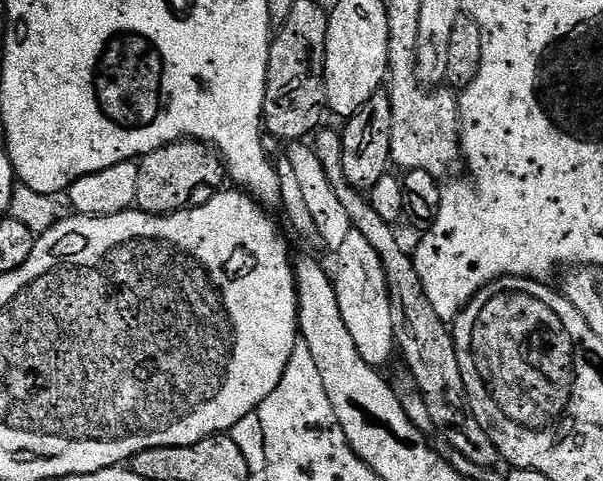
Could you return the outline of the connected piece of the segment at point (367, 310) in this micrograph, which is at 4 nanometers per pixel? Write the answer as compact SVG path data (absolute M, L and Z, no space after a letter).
M352 231L335 253L337 267L333 269L334 287L343 323L354 338L359 355L367 364L384 368L395 355L396 339L391 325L390 293L387 289L386 271L375 249L358 231Z

